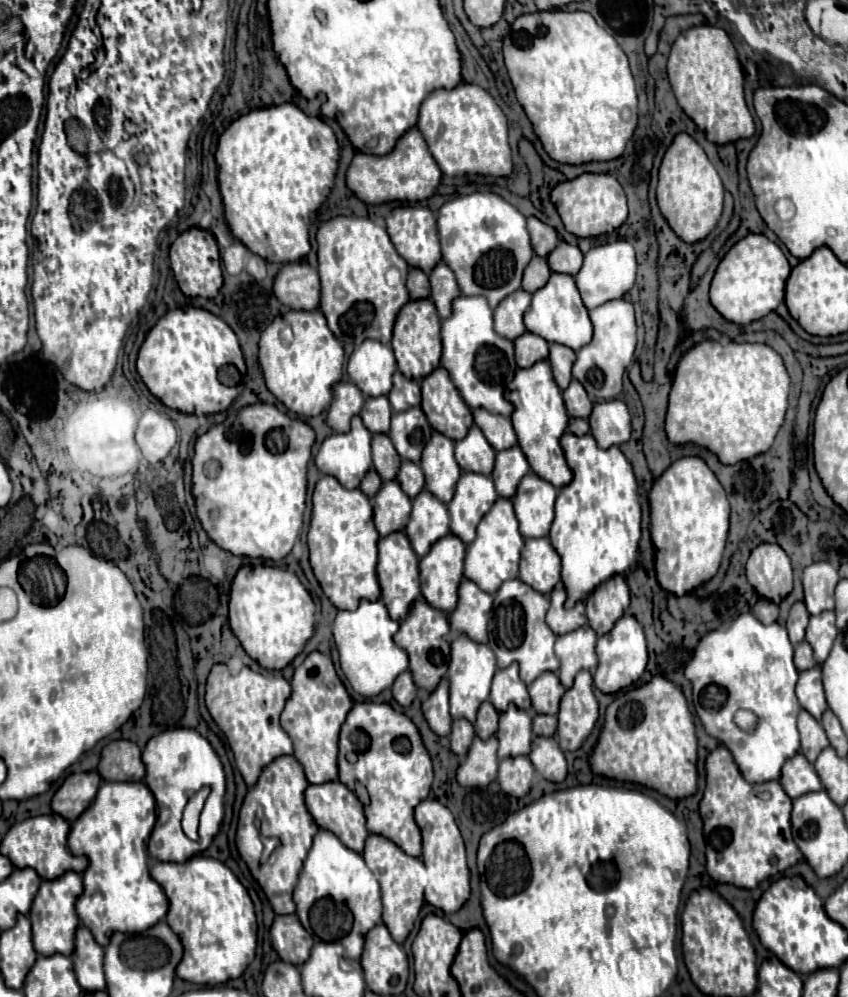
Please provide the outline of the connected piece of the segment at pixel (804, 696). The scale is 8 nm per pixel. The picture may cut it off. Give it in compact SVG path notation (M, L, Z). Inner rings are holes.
M814 667L814 671L802 671L798 685L796 685L796 695L800 705L816 719L820 721L824 711L828 709L824 689L822 689L822 679L820 679L820 667Z

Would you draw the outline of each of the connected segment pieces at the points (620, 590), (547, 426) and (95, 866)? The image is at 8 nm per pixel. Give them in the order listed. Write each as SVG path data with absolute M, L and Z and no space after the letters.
M622 575L602 583L588 599L586 599L586 615L588 623L594 627L596 635L606 635L616 625L616 621L630 607L630 589Z
M538 361L534 367L518 369L518 375L514 375L510 387L506 387L506 399L514 405L512 423L518 435L518 445L534 473L552 483L556 489L566 487L572 481L572 469L566 463L560 439L568 427L568 413L564 407L562 391L554 383L550 363Z
M102 783L94 803L72 823L68 847L74 855L88 857L90 865L84 871L84 893L76 901L76 913L82 925L90 927L98 945L106 947L116 931L142 933L162 921L168 913L168 899L162 887L148 871L148 839L156 825L156 801L146 783Z

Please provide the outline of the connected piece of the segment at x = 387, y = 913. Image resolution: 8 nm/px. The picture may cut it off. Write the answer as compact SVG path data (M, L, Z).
M370 835L366 839L362 857L364 857L366 865L378 875L378 883L380 883L380 891L382 891L382 905L384 905L382 921L388 927L392 939L402 945L406 941L408 933L412 931L412 927L418 919L418 913L424 905L426 867L422 863L422 859L406 855L398 845L390 843L388 839L382 839L380 835Z

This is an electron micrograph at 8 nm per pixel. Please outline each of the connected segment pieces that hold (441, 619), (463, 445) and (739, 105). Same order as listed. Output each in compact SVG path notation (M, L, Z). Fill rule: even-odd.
M418 599L406 621L400 623L398 635L394 635L394 641L410 655L410 673L414 677L414 683L426 693L432 693L448 671L448 663L450 663L450 641L446 637L448 631L450 625L446 613L430 607L424 599Z
M472 425L466 439L460 439L456 443L456 461L462 471L490 475L494 469L494 459L496 451L490 447L490 443L476 425Z
M698 25L680 33L668 57L668 79L684 113L706 133L706 139L716 145L748 139L756 133L754 119L744 99L744 73L738 53L720 27Z

